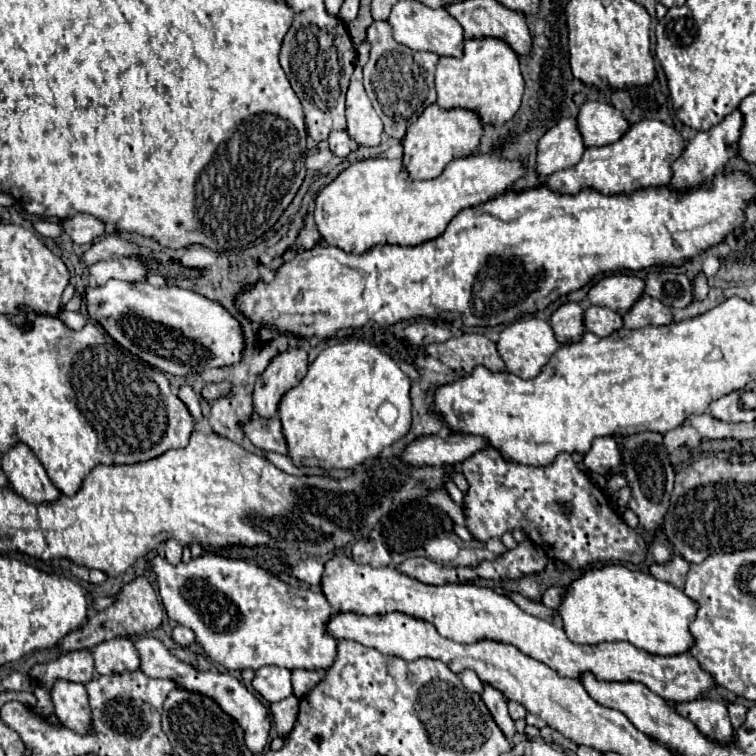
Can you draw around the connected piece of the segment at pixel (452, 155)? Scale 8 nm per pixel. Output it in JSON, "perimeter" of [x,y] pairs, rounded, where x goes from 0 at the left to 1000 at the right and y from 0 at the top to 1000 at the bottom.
{"perimeter":[[[569,138],[558,153],[542,164],[537,183],[534,183],[534,220],[548,238],[569,238],[579,235],[593,214],[603,209],[614,209],[624,204],[635,183],[640,177],[640,164],[635,153],[624,146],[616,143],[598,143],[598,146],[585,146],[579,138]]]}

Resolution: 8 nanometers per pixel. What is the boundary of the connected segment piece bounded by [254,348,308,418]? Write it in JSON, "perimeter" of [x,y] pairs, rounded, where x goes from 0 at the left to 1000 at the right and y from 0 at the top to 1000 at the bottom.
{"perimeter":[[[384,460],[368,468],[336,511],[336,545],[347,553],[360,553],[368,545],[373,524],[392,513],[407,492],[405,466],[399,460]]]}

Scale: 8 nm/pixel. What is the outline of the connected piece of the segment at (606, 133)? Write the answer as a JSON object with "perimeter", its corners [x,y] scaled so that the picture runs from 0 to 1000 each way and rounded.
{"perimeter":[[[788,132],[767,143],[765,169],[775,193],[804,193],[831,175],[833,161],[810,138]]]}

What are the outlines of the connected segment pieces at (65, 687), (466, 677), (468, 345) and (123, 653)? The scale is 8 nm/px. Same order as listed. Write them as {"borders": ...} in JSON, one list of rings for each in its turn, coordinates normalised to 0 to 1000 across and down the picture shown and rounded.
{"borders":[[[[74,899],[66,913],[66,926],[71,931],[71,944],[87,963],[95,963],[106,971],[116,971],[122,966],[116,918],[111,905]]],[[[611,886],[611,889],[606,892],[606,897],[611,899],[611,905],[614,905],[622,915],[638,915],[638,902],[635,902],[635,897],[632,897],[624,886]]],[[[614,442],[595,447],[585,455],[569,455],[563,466],[595,484],[603,495],[622,495],[630,484],[643,484],[648,492],[667,492],[667,476],[661,474],[656,455],[638,442]]],[[[148,844],[127,852],[122,857],[122,870],[130,892],[159,892],[164,886],[185,884],[183,862],[169,844]]]]}

